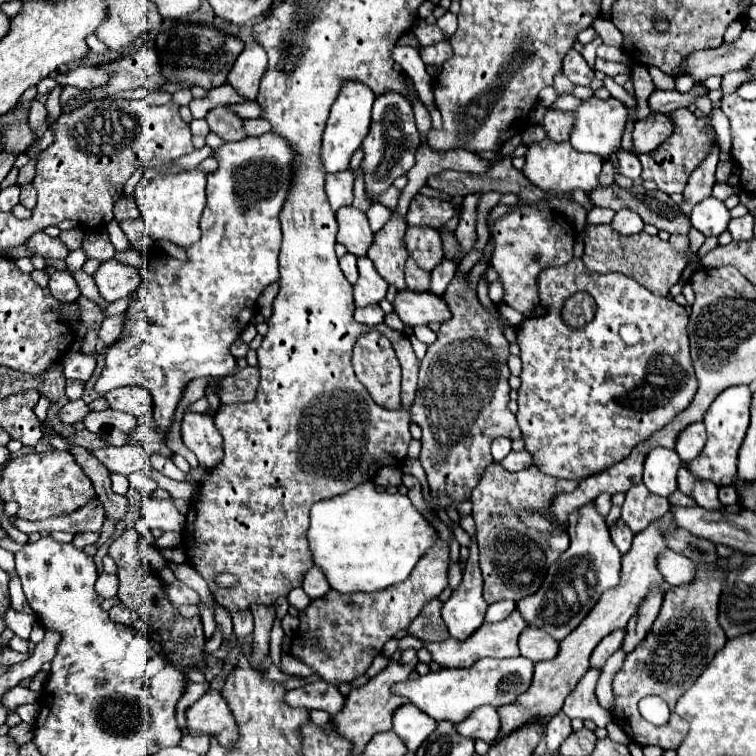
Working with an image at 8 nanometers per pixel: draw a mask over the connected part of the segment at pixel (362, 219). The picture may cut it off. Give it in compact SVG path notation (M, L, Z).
M342 207L340 211L336 211L336 219L340 227L338 243L346 245L348 253L364 257L374 239L374 231L370 229L366 215L356 207Z

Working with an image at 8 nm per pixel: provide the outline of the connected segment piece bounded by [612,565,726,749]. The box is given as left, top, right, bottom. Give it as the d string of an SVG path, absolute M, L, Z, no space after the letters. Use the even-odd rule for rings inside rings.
M698 565L698 577L688 585L670 587L664 595L664 605L656 617L646 639L624 659L622 669L614 675L612 689L616 695L616 707L612 713L614 723L626 731L626 735L638 745L658 745L662 749L678 749L688 733L688 723L674 711L670 721L662 727L648 723L640 711L638 701L648 695L662 697L670 709L674 709L680 695L700 677L708 667L716 651L726 643L724 629L718 625L718 601L726 575L718 565Z

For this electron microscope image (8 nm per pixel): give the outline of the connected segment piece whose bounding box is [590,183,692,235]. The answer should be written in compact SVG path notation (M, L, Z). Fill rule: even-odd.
M612 183L610 187L596 187L592 193L590 193L590 199L594 205L598 207L610 207L614 211L620 211L620 209L632 209L636 211L644 223L652 223L654 227L658 227L660 231L668 231L670 235L688 235L690 233L690 217L686 217L680 207L670 199L670 195L666 195L664 191L648 191L644 189L642 185L634 185L632 189L620 189L616 183Z

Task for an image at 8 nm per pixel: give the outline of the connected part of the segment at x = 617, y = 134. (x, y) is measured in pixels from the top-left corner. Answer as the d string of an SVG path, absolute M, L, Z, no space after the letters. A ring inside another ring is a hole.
M590 97L590 99L582 101L574 109L574 125L572 125L572 133L570 133L572 147L576 151L596 153L596 155L606 159L620 145L620 139L622 139L622 133L624 133L624 125L626 125L626 115L628 115L628 107L622 105L616 99L602 101L598 97Z

